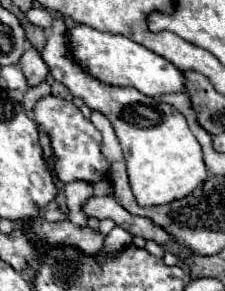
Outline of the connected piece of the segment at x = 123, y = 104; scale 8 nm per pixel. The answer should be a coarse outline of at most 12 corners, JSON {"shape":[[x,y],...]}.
{"shape":[[56,16],[54,80],[110,118],[140,206],[186,198],[208,170],[174,106],[94,78]]}

